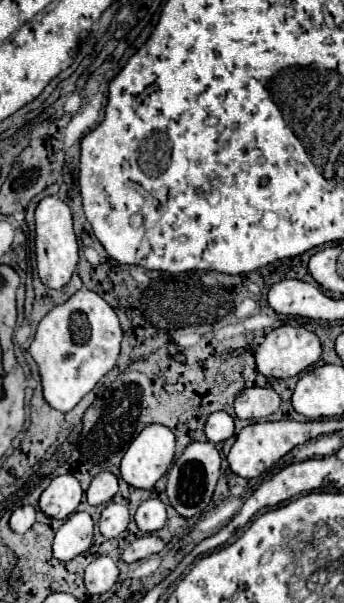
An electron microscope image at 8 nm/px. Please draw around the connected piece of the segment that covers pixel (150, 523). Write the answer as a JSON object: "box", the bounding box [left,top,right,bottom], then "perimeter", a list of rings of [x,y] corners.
{"box":[134,499,166,533],"perimeter":[[[148,499],[138,507],[134,521],[136,521],[138,529],[144,533],[158,531],[166,523],[166,505],[160,499]]]}

